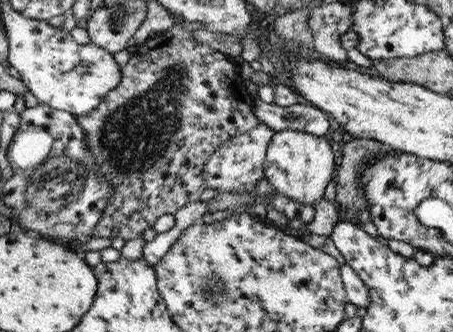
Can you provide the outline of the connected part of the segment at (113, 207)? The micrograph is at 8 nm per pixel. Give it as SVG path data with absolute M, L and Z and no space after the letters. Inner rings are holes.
M171 16L172 24L167 29L154 33L128 54L127 62L120 67L119 83L105 94L96 109L76 117L76 124L83 132L85 148L97 165L97 177L103 177L111 185L121 185L113 187L113 195L105 205L103 217L90 233L93 238L135 239L145 229L152 228L157 217L174 215L187 203L197 201L206 189L199 174L209 160L209 155L224 141L258 124L252 110L255 100L243 87L243 78L236 69L235 57L196 42L191 38L190 31L181 27L184 19Z

